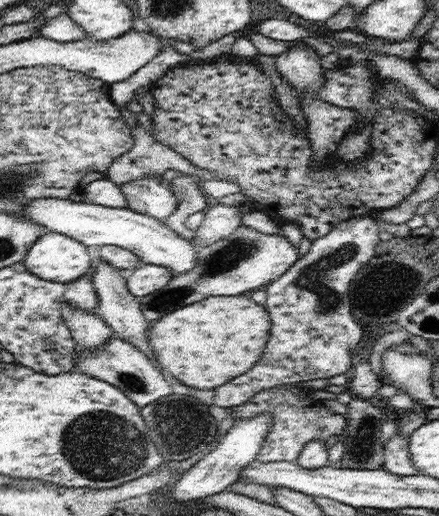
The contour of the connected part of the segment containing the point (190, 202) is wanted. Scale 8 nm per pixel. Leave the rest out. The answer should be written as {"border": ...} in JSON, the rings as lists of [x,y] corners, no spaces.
{"border":[[[180,173],[169,184],[170,190],[178,201],[178,206],[164,224],[178,236],[191,240],[196,237],[196,231],[190,230],[185,225],[186,219],[188,216],[203,212],[208,208],[205,198],[201,194],[198,179],[189,174]]]}

